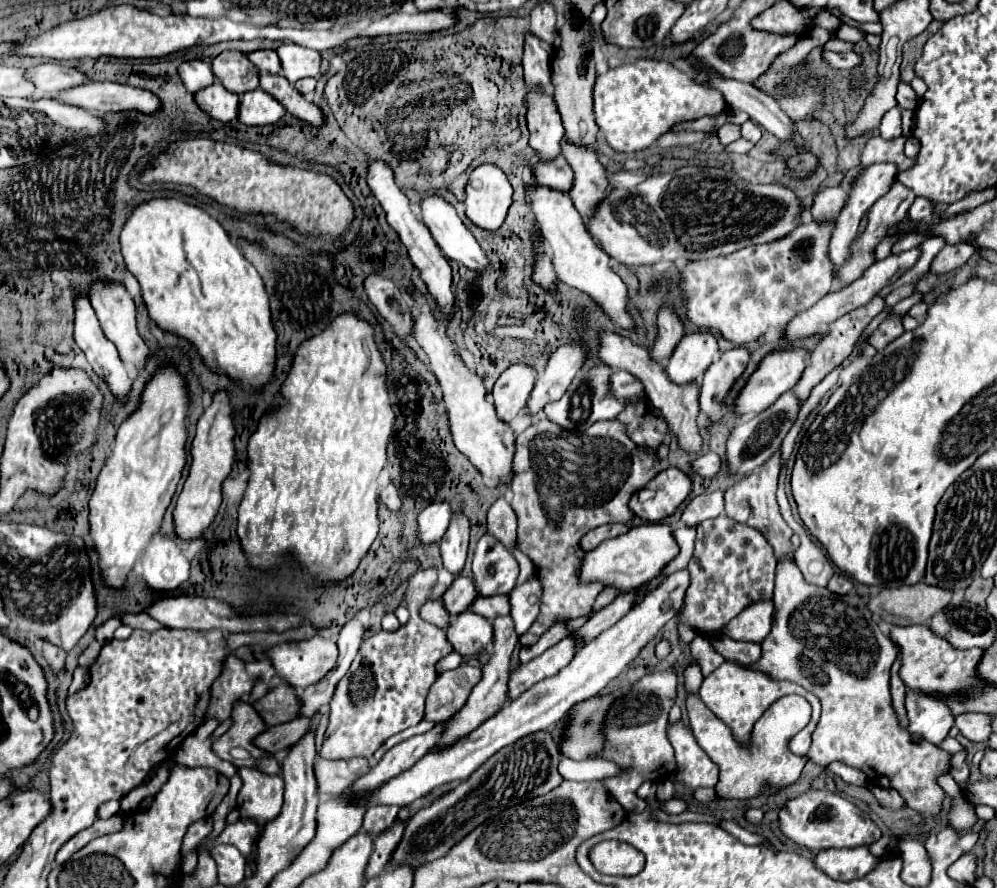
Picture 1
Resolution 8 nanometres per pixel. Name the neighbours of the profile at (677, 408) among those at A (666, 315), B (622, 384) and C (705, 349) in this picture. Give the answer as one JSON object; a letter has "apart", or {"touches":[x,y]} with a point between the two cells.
{"A":{"touches":[655,359]},"B":{"touches":[635,376]},"C":{"touches":[676,382]}}

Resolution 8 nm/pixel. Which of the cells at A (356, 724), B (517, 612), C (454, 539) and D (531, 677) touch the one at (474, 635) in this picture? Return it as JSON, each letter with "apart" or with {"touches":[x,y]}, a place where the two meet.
{"A":{"touches":[447,639]},"B":"apart","C":"apart","D":"apart"}

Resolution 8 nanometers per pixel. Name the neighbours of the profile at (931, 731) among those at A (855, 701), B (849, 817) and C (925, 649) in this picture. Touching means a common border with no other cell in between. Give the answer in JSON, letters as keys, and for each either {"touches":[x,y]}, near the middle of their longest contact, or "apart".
{"A":{"touches":[929,741]},"B":"apart","C":{"touches":[921,690]}}

